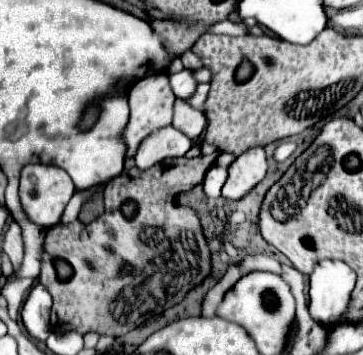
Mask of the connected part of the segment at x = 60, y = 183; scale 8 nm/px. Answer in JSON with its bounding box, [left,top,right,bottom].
[20,164,76,228]

